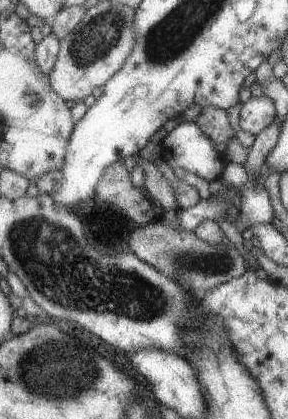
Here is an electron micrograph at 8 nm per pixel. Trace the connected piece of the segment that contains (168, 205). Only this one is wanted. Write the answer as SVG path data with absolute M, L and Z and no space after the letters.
M135 156L135 159L136 166L143 169L145 173L145 193L157 201L165 212L168 210L177 211L178 208L172 186L163 178L156 165L138 156Z

